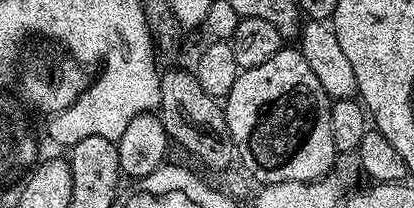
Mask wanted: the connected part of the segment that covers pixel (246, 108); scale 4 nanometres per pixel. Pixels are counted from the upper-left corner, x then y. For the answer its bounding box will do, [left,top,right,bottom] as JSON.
[224,47,336,185]

